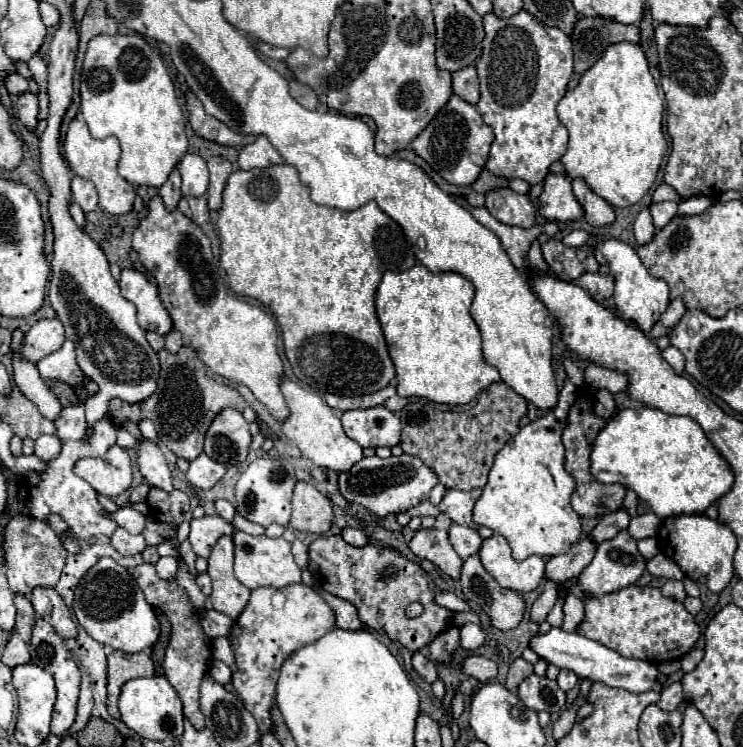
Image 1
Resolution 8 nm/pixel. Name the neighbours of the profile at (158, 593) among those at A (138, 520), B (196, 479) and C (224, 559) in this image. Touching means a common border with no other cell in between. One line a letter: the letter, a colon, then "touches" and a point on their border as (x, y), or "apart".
A: apart
B: apart
C: apart

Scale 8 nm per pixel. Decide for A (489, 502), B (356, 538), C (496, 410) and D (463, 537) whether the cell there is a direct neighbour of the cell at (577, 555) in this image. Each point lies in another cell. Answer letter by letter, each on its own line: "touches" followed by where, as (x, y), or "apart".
A: touches (568, 549)
B: apart
C: apart
D: apart

